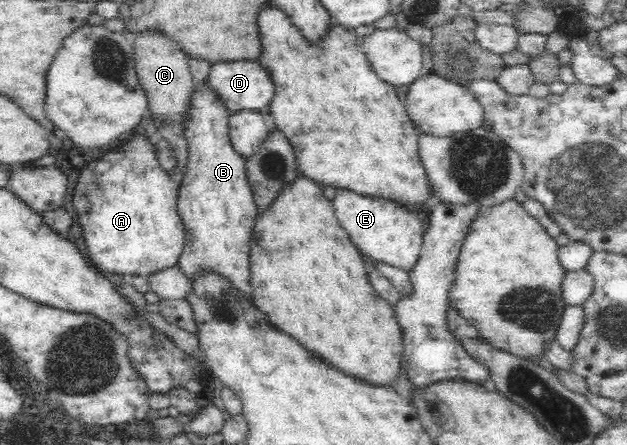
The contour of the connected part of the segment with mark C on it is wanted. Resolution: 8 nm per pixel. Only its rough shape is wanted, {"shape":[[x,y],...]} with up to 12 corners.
{"shape":[[156,29],[130,31],[156,120],[182,122],[189,57]]}

